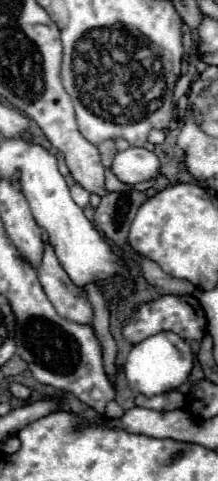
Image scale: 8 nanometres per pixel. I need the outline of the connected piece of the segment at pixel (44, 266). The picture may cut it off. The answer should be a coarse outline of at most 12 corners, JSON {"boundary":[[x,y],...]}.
{"boundary":[[50,244],[36,274],[62,318],[92,320],[90,302],[70,282]]}

